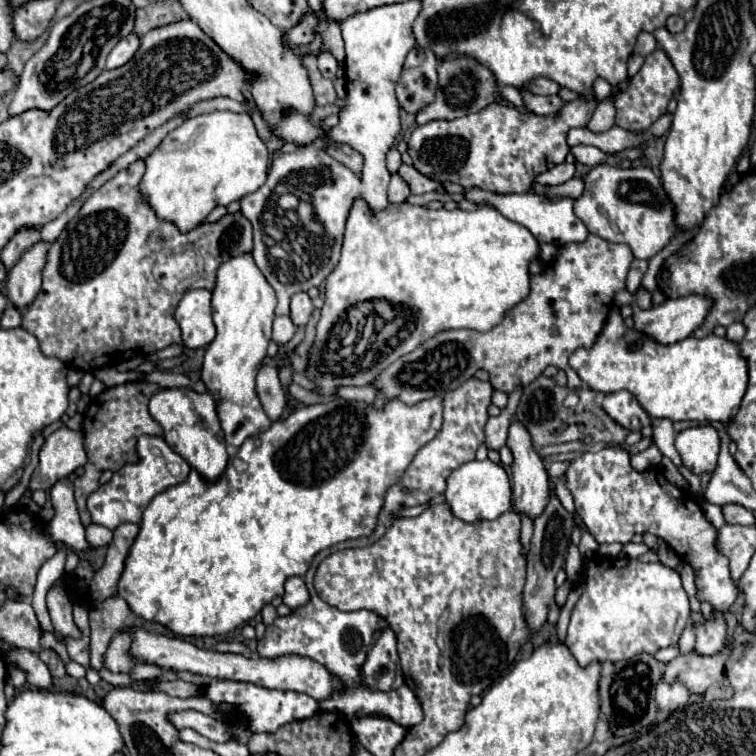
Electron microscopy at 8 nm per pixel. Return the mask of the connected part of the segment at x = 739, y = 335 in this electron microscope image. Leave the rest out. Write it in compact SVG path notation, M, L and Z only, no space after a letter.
M734 322L734 324L730 324L728 330L726 330L726 338L734 340L734 342L742 342L744 334L746 334L746 326L744 326L742 322Z

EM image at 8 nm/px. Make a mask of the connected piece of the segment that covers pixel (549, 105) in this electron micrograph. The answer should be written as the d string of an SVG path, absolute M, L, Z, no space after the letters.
M522 92L526 108L540 116L552 116L562 108L560 96L534 96L530 92Z

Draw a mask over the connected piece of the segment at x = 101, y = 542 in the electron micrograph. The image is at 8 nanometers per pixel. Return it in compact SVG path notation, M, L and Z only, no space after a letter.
M91 523L88 528L85 529L86 540L90 542L92 548L102 548L102 546L108 546L114 538L112 530L104 528L104 526L98 526L98 524Z

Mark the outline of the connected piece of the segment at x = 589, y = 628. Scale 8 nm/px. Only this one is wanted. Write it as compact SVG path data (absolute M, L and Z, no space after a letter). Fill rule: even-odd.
M592 558L584 568L586 588L572 610L566 646L580 666L592 660L622 660L640 652L656 652L678 642L690 616L690 602L676 570L664 564L644 564L640 560Z

